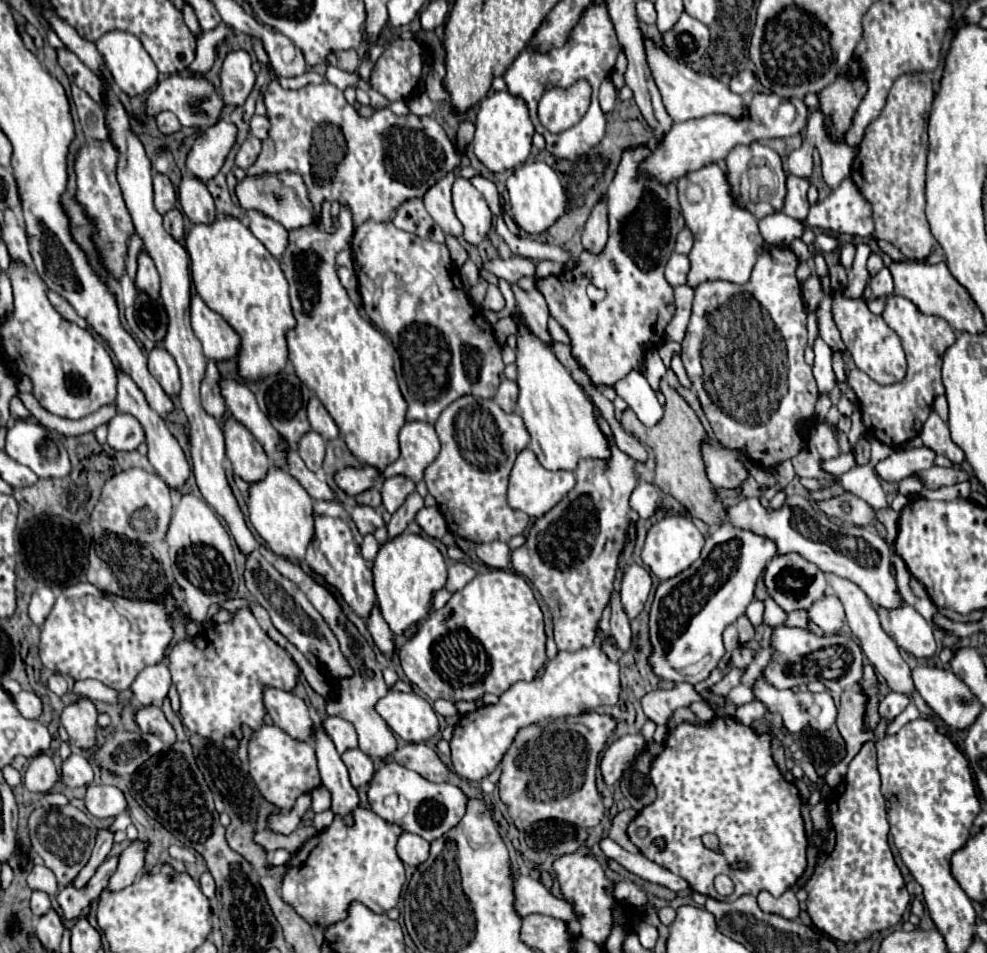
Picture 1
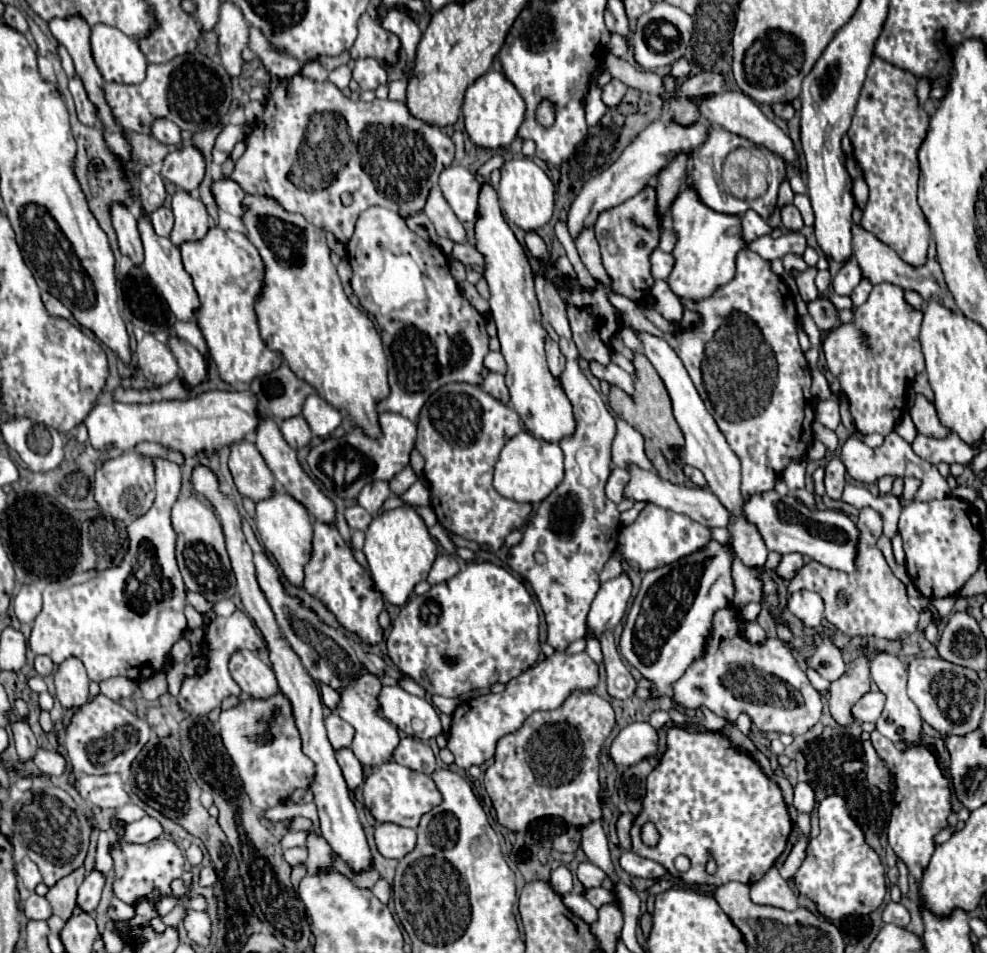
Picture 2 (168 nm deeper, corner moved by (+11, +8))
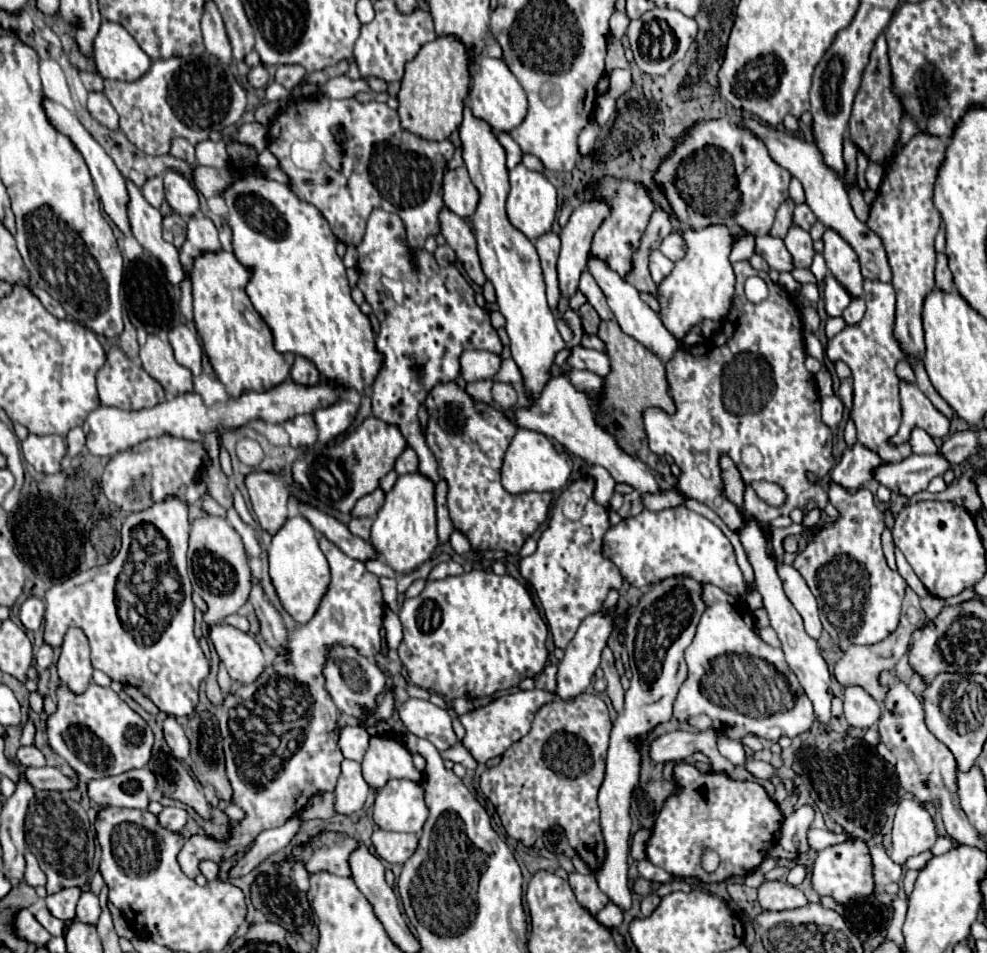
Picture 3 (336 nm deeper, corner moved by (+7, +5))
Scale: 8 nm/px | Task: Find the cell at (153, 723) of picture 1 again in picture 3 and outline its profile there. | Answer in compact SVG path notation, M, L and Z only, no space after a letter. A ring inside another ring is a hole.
M167 717L163 721L163 733L165 733L165 741L171 747L173 755L177 759L187 759L187 755L189 755L189 741L185 737L183 727L175 721L175 717Z

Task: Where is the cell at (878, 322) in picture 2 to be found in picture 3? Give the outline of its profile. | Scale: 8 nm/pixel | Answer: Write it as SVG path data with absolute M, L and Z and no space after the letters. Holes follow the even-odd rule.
M865 281L865 301L867 301L867 311L861 323L857 325L847 325L841 333L837 333L833 339L827 343L827 357L831 363L845 361L853 373L853 421L857 425L857 439L879 453L885 461L901 461L911 455L909 445L901 447L891 447L889 437L893 437L901 425L901 401L899 401L899 377L895 373L895 367L899 361L909 361L907 353L901 349L901 343L893 335L895 327L895 289L891 283L881 283L881 281Z

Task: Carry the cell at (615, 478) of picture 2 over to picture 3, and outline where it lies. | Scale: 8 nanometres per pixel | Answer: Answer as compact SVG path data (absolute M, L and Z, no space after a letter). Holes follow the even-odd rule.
M595 465L589 469L589 473L595 477L595 493L593 493L593 499L599 503L599 505L609 505L613 493L615 493L615 485L617 481L613 481L611 473L607 469L603 469L601 465Z

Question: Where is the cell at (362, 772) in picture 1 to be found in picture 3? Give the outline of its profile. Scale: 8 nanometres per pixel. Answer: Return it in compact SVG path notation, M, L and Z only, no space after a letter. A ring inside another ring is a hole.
M343 759L341 777L335 789L335 811L337 815L351 815L359 811L367 799L369 785L363 779L361 765L351 759Z

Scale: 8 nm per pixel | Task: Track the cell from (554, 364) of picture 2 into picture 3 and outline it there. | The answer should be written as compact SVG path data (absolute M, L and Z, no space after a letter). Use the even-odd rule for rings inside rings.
M555 375L549 379L549 383L545 385L541 397L537 399L537 403L533 403L531 407L527 409L521 409L517 411L515 415L511 411L507 411L509 417L519 425L519 427L525 427L525 429L533 429L533 431L539 431L539 433L545 433L547 437L553 437L555 441L559 441L565 449L569 449L573 455L579 455L583 461L591 463L591 465L601 465L605 467L613 479L617 483L625 483L625 485L631 485L633 491L625 495L625 503L623 507L619 509L619 515L623 519L627 517L635 517L643 511L643 495L645 493L661 493L661 487L659 483L653 479L651 471L645 467L645 463L629 453L625 453L617 441L603 429L595 423L593 419L593 413L589 409L589 399L583 391L579 391L567 375Z

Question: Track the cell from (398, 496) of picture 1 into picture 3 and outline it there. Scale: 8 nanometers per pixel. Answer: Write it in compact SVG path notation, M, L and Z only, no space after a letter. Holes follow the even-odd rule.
M375 489L373 493L369 493L369 495L365 495L365 497L361 497L357 501L357 505L351 511L351 515L355 515L355 517L375 517L377 511L381 509L383 501L385 501L383 489Z

